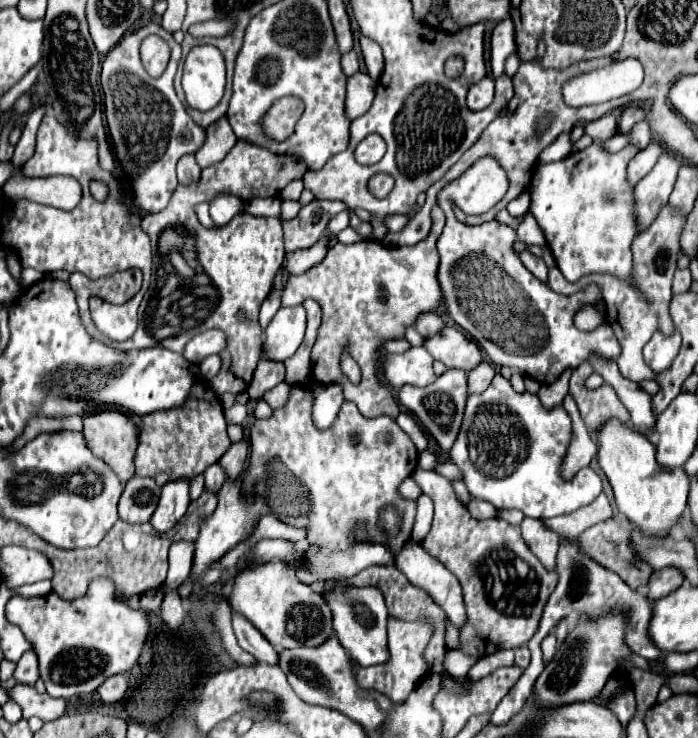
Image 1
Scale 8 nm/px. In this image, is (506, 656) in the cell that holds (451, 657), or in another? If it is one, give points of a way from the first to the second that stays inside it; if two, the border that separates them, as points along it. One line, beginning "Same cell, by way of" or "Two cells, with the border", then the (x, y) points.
Two cells, with the border (467, 677), (469, 669), (478, 663), (479, 657)

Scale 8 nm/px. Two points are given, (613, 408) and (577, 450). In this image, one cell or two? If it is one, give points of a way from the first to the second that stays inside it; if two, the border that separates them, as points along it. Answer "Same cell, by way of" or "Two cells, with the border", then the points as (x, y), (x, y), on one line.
Two cells, with the border (569, 393), (572, 395), (572, 398), (576, 401), (580, 416), (582, 417), (582, 420), (584, 421), (584, 424), (586, 425), (588, 432), (594, 437)

